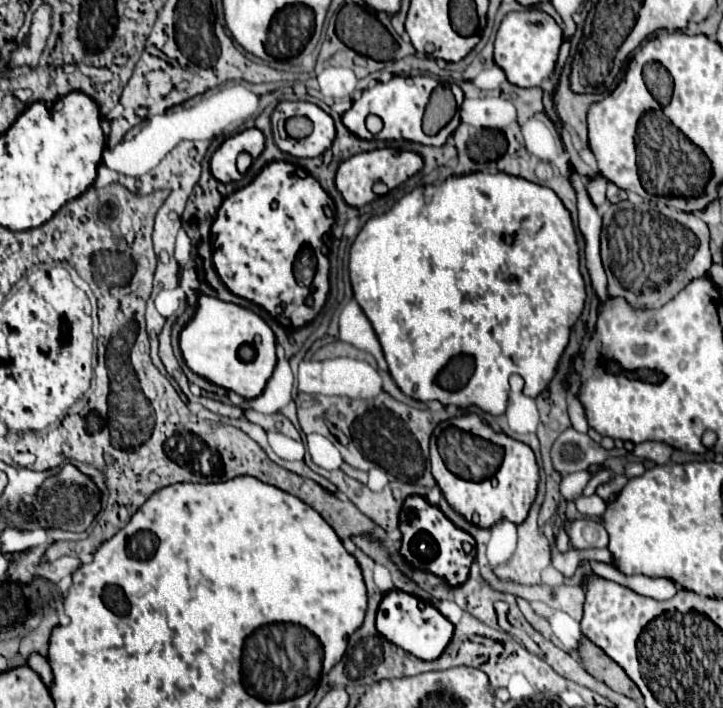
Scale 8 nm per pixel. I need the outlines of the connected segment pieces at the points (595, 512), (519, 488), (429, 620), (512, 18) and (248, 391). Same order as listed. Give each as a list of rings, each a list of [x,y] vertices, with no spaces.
[[[596,494],[588,496],[588,498],[578,496],[574,502],[576,502],[576,508],[586,516],[602,516],[606,512],[606,502]]]
[[[464,414],[464,416],[452,418],[440,423],[435,428],[430,440],[429,464],[432,476],[436,478],[438,486],[442,488],[442,494],[448,500],[448,504],[458,514],[462,514],[468,522],[472,522],[472,524],[476,524],[480,528],[490,528],[498,520],[504,520],[504,518],[510,520],[510,522],[516,522],[516,524],[524,522],[524,518],[528,516],[530,504],[536,498],[536,488],[538,488],[538,464],[536,464],[536,458],[534,458],[534,452],[530,450],[530,446],[526,446],[524,442],[518,442],[518,440],[508,440],[506,442],[508,446],[504,446],[504,442],[500,442],[500,446],[504,448],[504,460],[502,460],[500,468],[494,474],[494,482],[492,482],[492,478],[486,478],[482,482],[464,480],[464,478],[452,474],[446,468],[435,441],[435,438],[451,425],[456,426],[456,428],[462,428],[462,430],[474,434],[474,436],[480,436],[480,438],[482,438],[482,434],[488,434],[488,424],[480,416],[476,416],[476,414]]]
[[[390,590],[378,608],[378,616],[376,616],[376,628],[380,634],[384,634],[392,644],[400,646],[402,650],[414,654],[416,658],[422,660],[436,660],[444,648],[448,646],[454,626],[452,622],[440,614],[440,610],[432,604],[426,604],[424,608],[418,606],[418,598],[402,592],[402,590]]]
[[[528,8],[524,12],[508,12],[496,32],[494,62],[504,70],[510,84],[520,88],[540,86],[554,72],[558,50],[562,46],[562,30],[552,16]]]
[[[212,296],[198,298],[194,318],[180,332],[180,350],[192,372],[248,400],[264,392],[276,366],[276,338],[272,328],[256,312]]]

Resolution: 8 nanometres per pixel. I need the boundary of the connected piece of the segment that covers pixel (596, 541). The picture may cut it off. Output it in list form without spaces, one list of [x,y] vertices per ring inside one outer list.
[[[576,520],[566,522],[566,530],[570,536],[570,546],[574,548],[606,548],[608,546],[608,532],[596,520]]]

